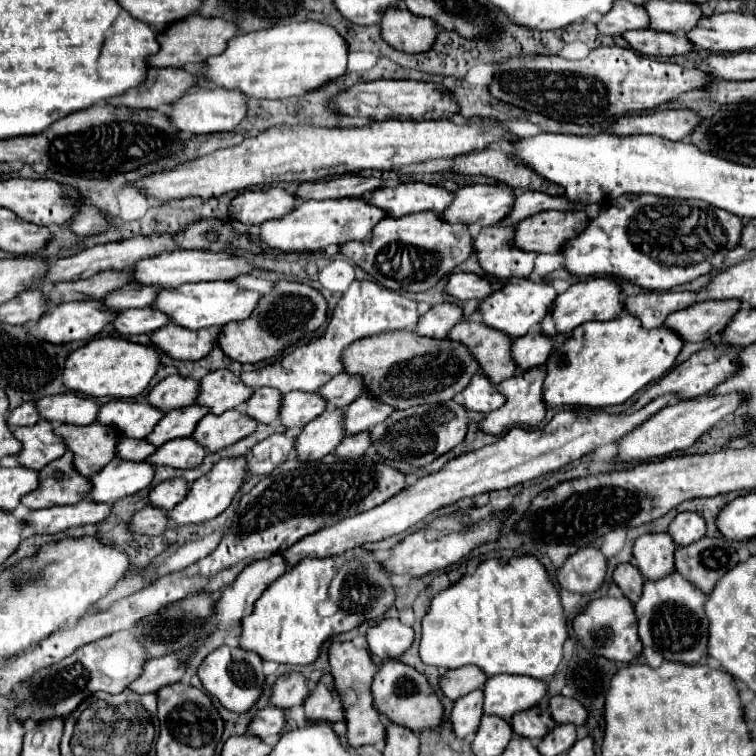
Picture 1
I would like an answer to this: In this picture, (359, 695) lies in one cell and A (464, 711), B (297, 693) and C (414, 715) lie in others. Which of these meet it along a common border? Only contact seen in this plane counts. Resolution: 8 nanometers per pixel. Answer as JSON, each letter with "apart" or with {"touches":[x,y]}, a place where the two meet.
{"A":"apart","B":"apart","C":{"touches":[372,694]}}

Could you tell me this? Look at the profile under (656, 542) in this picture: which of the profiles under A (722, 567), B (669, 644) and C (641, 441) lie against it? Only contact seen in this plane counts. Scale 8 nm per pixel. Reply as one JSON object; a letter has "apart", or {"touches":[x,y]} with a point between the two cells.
{"A":{"touches":[674,558]},"B":{"touches":[661,578]},"C":"apart"}

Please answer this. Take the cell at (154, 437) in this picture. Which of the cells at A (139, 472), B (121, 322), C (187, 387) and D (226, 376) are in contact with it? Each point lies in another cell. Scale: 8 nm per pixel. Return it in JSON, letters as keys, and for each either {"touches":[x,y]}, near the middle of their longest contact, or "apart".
{"A":"apart","B":"apart","C":{"touches":[179,408]},"D":{"touches":[202,405]}}

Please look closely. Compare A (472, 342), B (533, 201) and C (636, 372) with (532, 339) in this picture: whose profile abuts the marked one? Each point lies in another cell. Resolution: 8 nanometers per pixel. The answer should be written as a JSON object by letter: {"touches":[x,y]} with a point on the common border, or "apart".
{"A":{"touches":[511,356]},"B":"apart","C":{"touches":[553,348]}}

